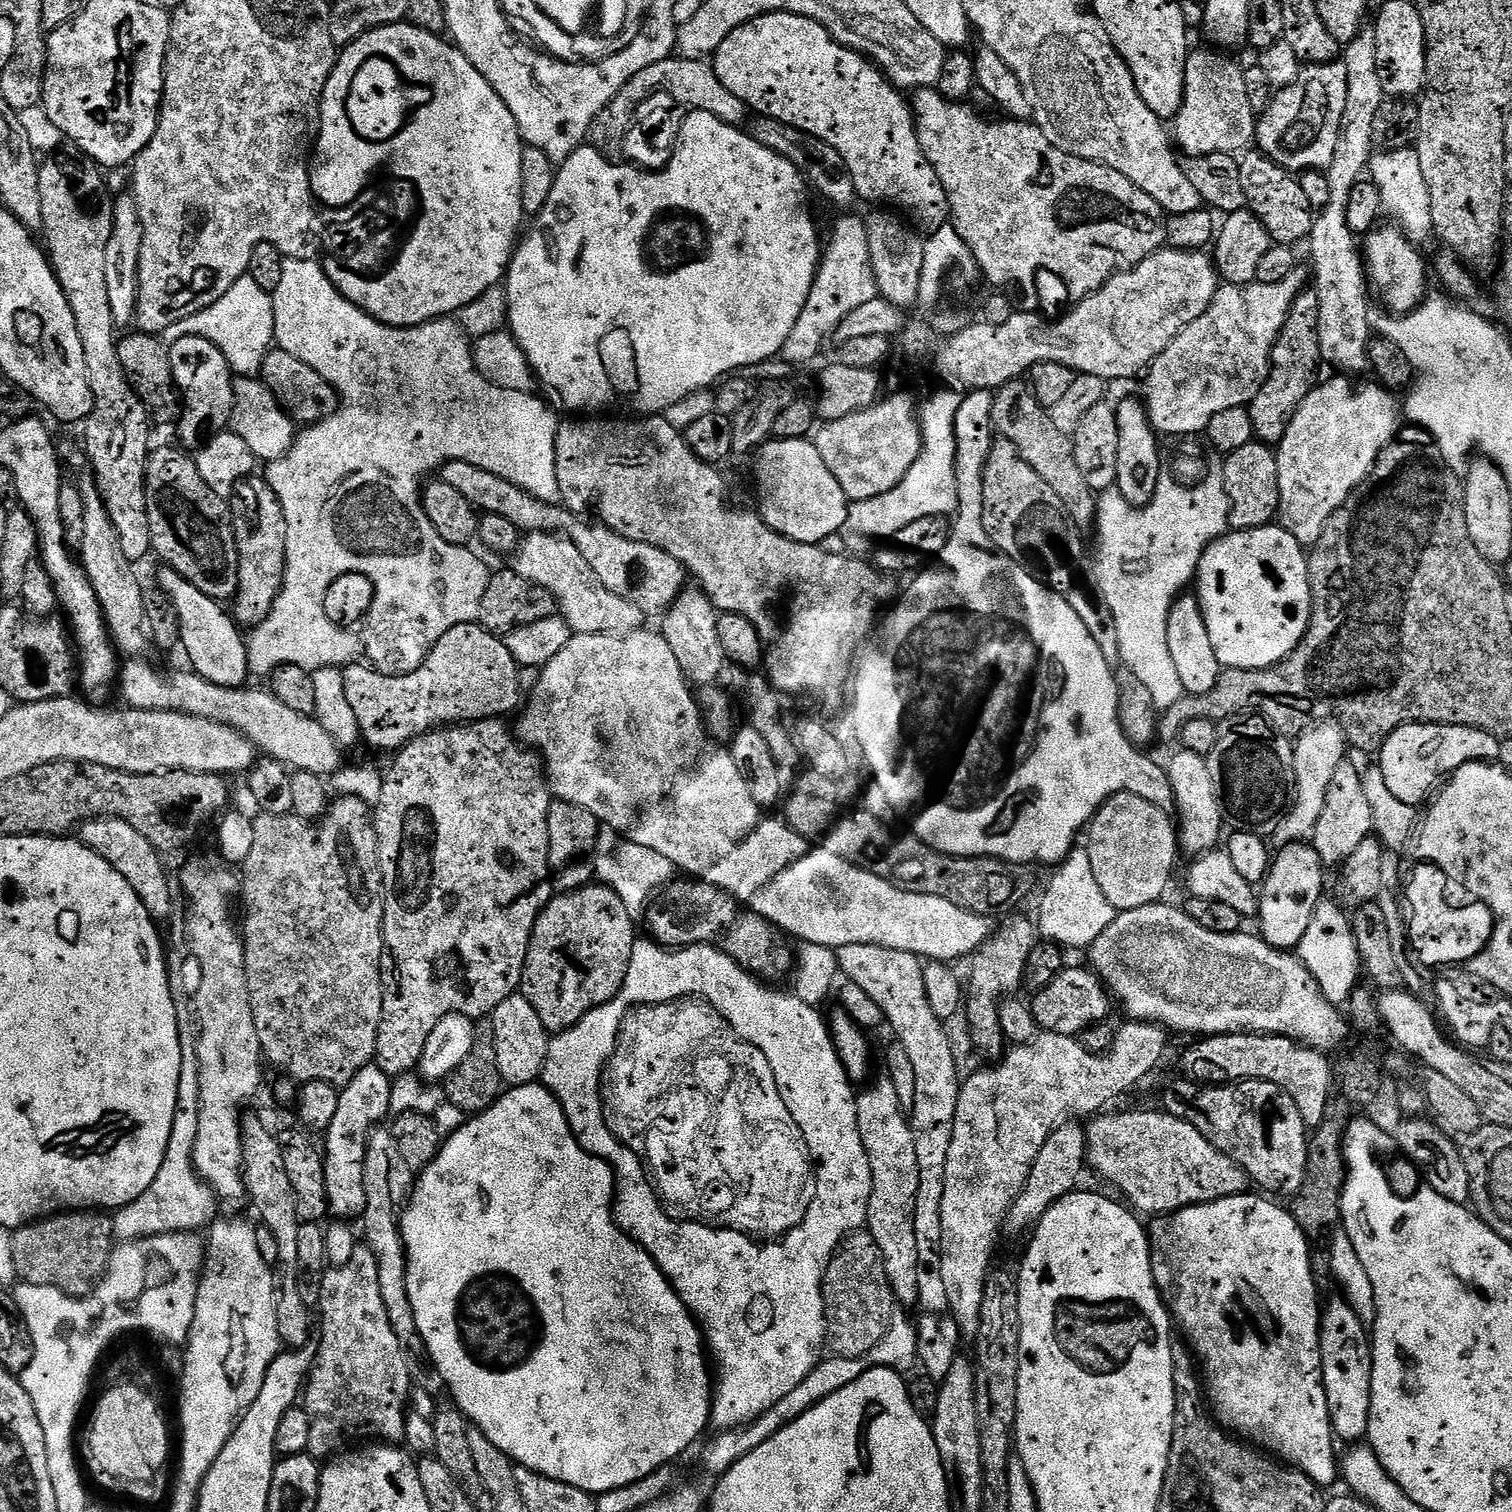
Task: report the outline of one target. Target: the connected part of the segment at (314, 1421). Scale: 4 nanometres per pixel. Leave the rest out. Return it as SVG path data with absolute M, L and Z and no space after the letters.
M358 1246L355 1250L353 1263L348 1266L335 1268L331 1267L330 1269L327 1269L324 1273L324 1275L321 1276L321 1279L319 1281L318 1287L320 1287L320 1300L318 1302L318 1306L320 1308L320 1342L316 1344L316 1356L315 1356L315 1362L312 1364L312 1369L309 1372L308 1379L305 1383L305 1390L302 1394L302 1406L307 1410L307 1416L310 1418L310 1439L308 1441L307 1446L307 1452L309 1455L315 1457L319 1460L326 1460L330 1457L333 1457L336 1453L339 1453L342 1449L345 1449L346 1447L349 1447L351 1444L349 1444L352 1440L360 1440L356 1442L362 1442L365 1440L362 1440L364 1438L372 1437L372 1438L380 1438L382 1442L388 1443L388 1444L398 1444L401 1443L405 1439L405 1424L406 1424L406 1418L410 1412L410 1407L408 1407L408 1400L410 1398L410 1390L412 1391L414 1386L414 1381L410 1375L410 1372L408 1370L408 1366L406 1366L406 1362L404 1362L404 1357L402 1356L402 1351L400 1350L400 1345L398 1341L398 1336L396 1336L394 1329L392 1329L392 1324L390 1324L390 1319L388 1319L388 1312L386 1310L386 1305L384 1304L384 1300L382 1299L382 1293L380 1291L380 1280L378 1280L378 1266L377 1261L375 1259L375 1256L373 1252L367 1247L367 1246Z

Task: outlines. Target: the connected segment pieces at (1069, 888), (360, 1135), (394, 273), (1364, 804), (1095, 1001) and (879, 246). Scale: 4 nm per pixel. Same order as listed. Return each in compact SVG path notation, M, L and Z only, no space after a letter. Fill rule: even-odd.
M1087 847L1073 849L1056 871L1040 904L1039 933L1043 939L1067 949L1089 949L1118 915L1116 908L1106 901L1098 886Z
M373 1062L358 1070L340 1091L338 1111L324 1134L325 1190L329 1213L338 1220L353 1220L363 1217L366 1208L364 1188L365 1156L374 1130L390 1114L390 1098L393 1079Z
M411 22L387 24L385 28L373 28L372 31L362 34L354 43L347 45L339 53L334 70L324 87L324 97L320 99L320 135L316 137L314 155L310 160L313 170L312 192L317 195L319 192L354 192L356 190L356 196L351 197L352 200L358 196L366 196L378 202L386 202L390 190L398 182L404 180L405 174L421 183L418 194L421 195L423 209L422 216L418 218L417 238L414 238L413 245L406 252L403 260L382 260L382 258L378 260L380 250L378 246L372 246L370 240L350 238L350 228L339 232L338 246L346 250L354 266L344 266L342 270L327 269L329 280L354 306L360 307L374 319L389 324L391 327L416 327L430 320L451 317L453 314L460 313L470 302L474 302L474 298L486 294L486 290L497 287L505 279L508 266L512 263L512 253L521 235L520 219L524 220L526 216L522 206L522 154L525 147L524 141L520 138L518 126L514 122L514 114L510 114L506 102L502 102L494 86L490 86L490 82L486 82L486 78L478 74L476 67L460 53L460 49L449 43L443 35L417 28ZM424 84L429 84L429 88L424 89ZM359 156L368 156L369 168L364 168ZM396 160L399 160L400 166L395 164Z
M1345 760L1336 772L1326 794L1326 804L1312 837L1312 845L1325 865L1341 865L1357 850L1359 843L1373 835L1372 808L1366 797L1363 773L1349 760Z
M1065 967L1049 985L1032 996L1031 1012L1040 1030L1076 1038L1088 1028L1103 1024L1109 1019L1108 1011L1114 1008L1113 997L1099 975L1085 968Z
M872 210L872 213L866 216L870 262L873 264L879 295L894 306L908 310L908 307L922 296L919 279L922 278L925 241L911 227L908 229L899 220L901 219L899 215L896 217L891 214L896 215L888 210Z

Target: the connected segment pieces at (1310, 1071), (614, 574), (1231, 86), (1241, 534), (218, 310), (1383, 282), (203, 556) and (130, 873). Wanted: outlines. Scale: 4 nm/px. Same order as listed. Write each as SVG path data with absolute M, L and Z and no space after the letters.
M1231 1032L1206 1036L1195 1043L1180 1060L1185 1077L1196 1082L1211 1082L1216 1086L1242 1080L1270 1082L1294 1098L1294 1106L1298 1106L1309 1129L1315 1130L1323 1122L1323 1112L1334 1092L1334 1064L1325 1053L1309 1048L1298 1040L1265 1032Z
M450 460L438 473L439 479L460 490L463 497L481 513L502 515L507 521L519 528L521 533L550 532L571 540L574 546L590 562L590 570L598 574L598 582L606 586L618 598L626 598L626 602L634 602L645 617L659 617L668 611L669 606L680 596L686 587L686 569L666 550L655 548L646 543L634 542L630 538L622 538L614 530L602 523L580 520L577 513L565 510L559 503L547 504L536 496L530 495L524 488L514 482L507 481L498 474L492 474L480 466L470 462Z
M1195 49L1189 55L1184 79L1184 104L1174 120L1174 138L1187 155L1238 154L1250 142L1253 143L1258 116L1254 114L1248 82L1239 64L1223 51L1210 50Z
M1275 523L1267 524L1265 528L1232 530L1213 540L1216 541L1204 548L1204 556L1200 560L1200 567L1194 577L1194 588L1197 588L1195 591L1198 593L1198 608L1204 613L1204 624L1210 634L1210 640L1214 642L1212 655L1218 658L1218 662L1224 668L1250 670L1251 668L1272 668L1276 664L1281 664L1302 642L1302 638L1308 633L1308 623L1312 621L1312 587L1308 577L1308 557L1305 545L1300 544L1298 538L1288 532L1287 528L1277 526Z
M246 274L238 278L238 282L234 282L234 286L230 286L230 290L226 290L226 294L214 302L214 306L206 306L206 310L190 318L176 320L174 326L162 333L164 343L169 346L178 342L178 338L187 336L201 336L214 342L214 346L226 354L226 362L235 375L255 377L276 339L272 297L262 286L258 286L252 275Z
M1377 227L1368 233L1362 244L1364 267L1369 285L1388 303L1392 314L1407 314L1419 309L1430 291L1428 276L1424 273L1424 256L1421 250L1399 227Z
M156 446L148 453L146 510L150 518L152 552L160 555L167 567L177 571L202 594L219 602L231 601L240 585L240 544L232 525L229 501L214 494L202 474L198 474L195 459L187 451L176 448Z
M118 818L91 820L80 825L78 839L81 844L94 850L102 858L106 858L106 862L110 862L110 866L114 866L114 870L118 870L118 874L125 876L130 882L130 886L134 886L138 898L142 898L142 902L153 920L163 922L164 919L167 921L173 915L173 913L171 914L172 896L168 893L172 884L168 881L167 870L164 869L165 857L154 845L146 842L146 838L142 838L142 834L138 834L138 830L134 830L134 826L130 826L130 822L122 822Z

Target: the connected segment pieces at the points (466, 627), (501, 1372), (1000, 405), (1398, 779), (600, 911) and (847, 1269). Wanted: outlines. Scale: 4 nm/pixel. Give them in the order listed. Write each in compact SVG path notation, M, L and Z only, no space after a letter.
M476 622L454 626L454 630L446 630L446 634L438 638L434 650L430 650L430 654L422 662L422 666L404 676L387 676L367 663L358 664L347 669L346 699L350 702L355 717L358 718L363 743L368 743L372 748L399 750L414 738L424 736L435 729L471 721L491 720L504 714L500 712L512 712L516 707L517 711L522 704L522 696L520 700L522 672L516 660L511 656L501 637L493 632L487 632Z
M540 1082L533 1084L509 1087L491 1106L484 1112L477 1112L468 1118L463 1126L451 1136L447 1137L440 1145L440 1152L415 1181L411 1197L403 1209L400 1219L400 1232L404 1240L404 1249L407 1252L407 1264L405 1266L406 1290L409 1292L410 1306L413 1307L414 1320L417 1322L417 1330L425 1343L427 1359L430 1361L434 1372L444 1380L447 1395L452 1395L454 1404L459 1408L473 1425L480 1427L480 1432L500 1452L505 1452L509 1461L515 1462L522 1467L528 1467L546 1478L556 1479L558 1482L568 1483L570 1486L580 1487L583 1491L591 1494L618 1490L622 1486L630 1486L646 1474L654 1474L654 1470L668 1466L671 1460L676 1460L700 1435L704 1427L709 1427L712 1419L712 1393L714 1380L708 1377L708 1364L706 1359L706 1344L702 1339L701 1329L698 1327L693 1315L686 1305L680 1300L680 1296L669 1284L667 1277L660 1271L652 1255L645 1248L641 1248L632 1237L628 1236L619 1228L614 1219L614 1193L616 1191L616 1174L612 1166L607 1164L600 1156L591 1156L587 1150L576 1143L576 1135L572 1128L564 1124L564 1119L558 1118L558 1112L563 1106L559 1098Z
M1023 379L1012 380L1000 388L995 389L992 397L994 410L992 411L993 429L1003 439L1014 442L1018 454L1038 470L1042 482L1052 487L1054 494L1066 502L1066 510L1074 518L1074 522L1081 532L1088 534L1096 527L1096 502L1097 493L1093 492L1090 482L1078 467L1078 461L1074 458L1074 446L1071 436L1067 436L1054 426L1052 413L1045 408L1031 387Z
M1403 724L1378 749L1378 767L1386 785L1399 801L1420 806L1462 766L1477 762L1496 762L1502 756L1501 737L1491 736L1470 726L1457 724Z
M593 882L582 888L575 888L572 892L560 892L553 895L547 906L540 911L540 917L536 919L536 924L532 928L532 937L530 938L530 946L526 954L526 962L522 970L518 992L529 1000L531 1006L541 1018L542 1026L549 1033L560 1033L566 1031L567 1028L572 1028L588 1011L610 1002L622 990L623 983L626 980L627 967L630 966L631 951L634 950L634 944L638 939L638 933L636 933L636 928L632 924L635 924L634 917L626 910L626 906L622 906L622 898L618 898L618 894L614 894L614 890L605 888L599 882Z
M868 1232L849 1235L836 1255L832 1257L831 1264L824 1275L823 1298L827 1324L825 1341L829 1351L835 1357L844 1359L864 1357L884 1338L896 1315L896 1301L887 1282L881 1252Z

